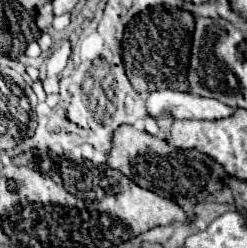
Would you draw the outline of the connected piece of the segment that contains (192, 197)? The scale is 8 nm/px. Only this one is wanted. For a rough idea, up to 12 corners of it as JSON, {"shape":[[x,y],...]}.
{"shape":[[119,126],[107,166],[181,208],[223,190],[199,150]]}

